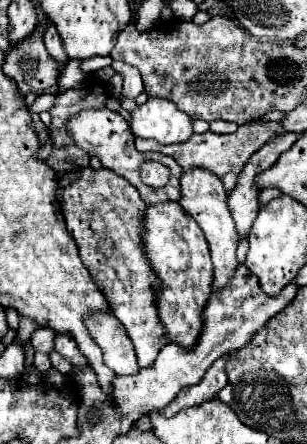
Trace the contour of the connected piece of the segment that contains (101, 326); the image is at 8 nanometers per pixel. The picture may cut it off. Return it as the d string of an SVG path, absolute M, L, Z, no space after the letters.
M97 312L91 318L87 318L87 330L103 350L105 364L115 374L139 372L139 364L137 364L131 340L127 338L127 332L123 330L121 322L117 322L117 318L111 312L105 312L105 314Z

